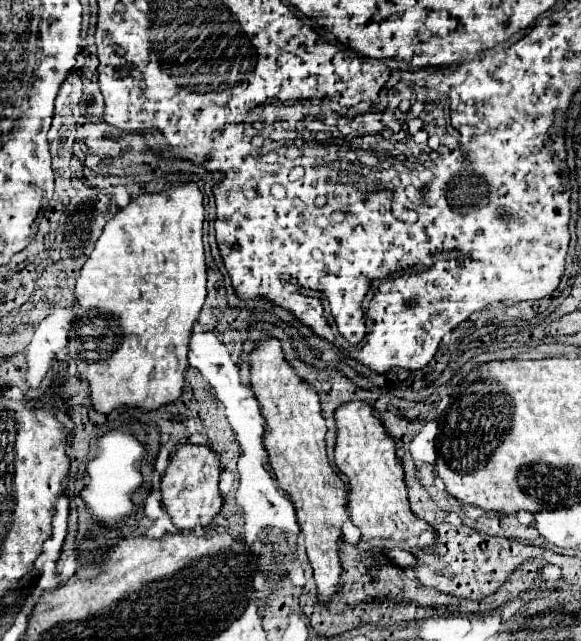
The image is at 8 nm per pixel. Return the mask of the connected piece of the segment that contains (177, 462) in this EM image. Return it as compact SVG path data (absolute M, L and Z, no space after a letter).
M184 443L172 455L162 477L162 501L172 523L182 531L192 531L196 525L208 525L222 509L222 495L218 491L220 457L208 445Z

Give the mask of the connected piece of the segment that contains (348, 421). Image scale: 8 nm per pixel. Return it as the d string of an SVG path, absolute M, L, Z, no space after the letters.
M366 401L342 403L334 411L336 419L336 447L334 463L350 479L348 511L350 521L362 531L362 543L368 543L378 553L386 555L390 549L404 549L412 555L436 545L436 531L416 517L408 503L408 489L404 483L402 461L396 457L396 441L388 435L382 421Z

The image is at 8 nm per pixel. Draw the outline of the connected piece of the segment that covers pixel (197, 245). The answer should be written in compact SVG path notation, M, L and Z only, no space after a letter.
M190 181L160 193L138 195L106 223L96 241L76 279L80 309L70 329L68 357L76 361L78 373L88 379L92 405L98 413L110 413L120 405L138 405L150 411L180 397L188 369L188 339L206 297L202 223L202 193Z

